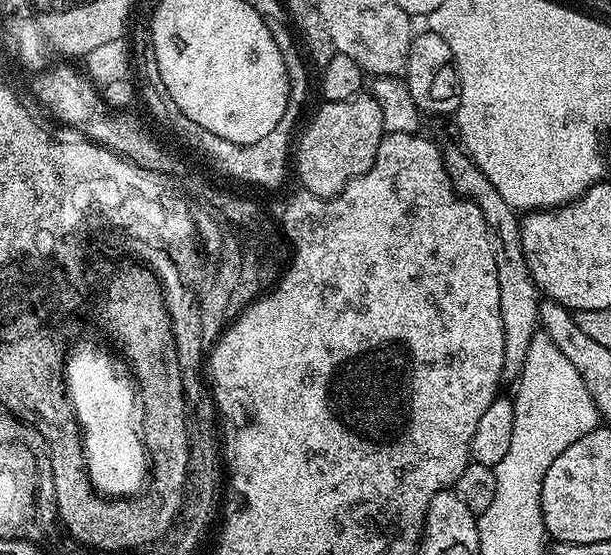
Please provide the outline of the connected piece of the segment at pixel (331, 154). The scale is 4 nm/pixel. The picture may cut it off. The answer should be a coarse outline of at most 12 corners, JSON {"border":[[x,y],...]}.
{"border":[[371,94],[323,102],[294,149],[305,192],[334,197],[386,132]]}

